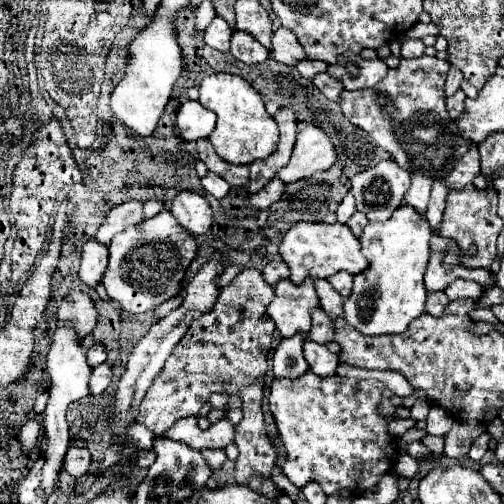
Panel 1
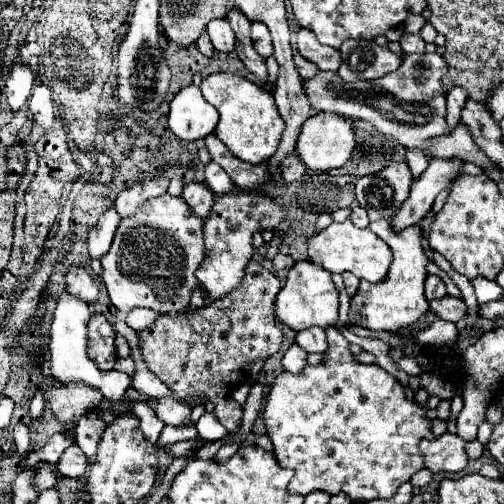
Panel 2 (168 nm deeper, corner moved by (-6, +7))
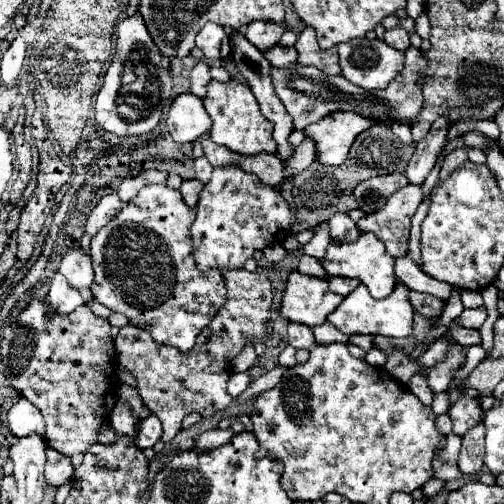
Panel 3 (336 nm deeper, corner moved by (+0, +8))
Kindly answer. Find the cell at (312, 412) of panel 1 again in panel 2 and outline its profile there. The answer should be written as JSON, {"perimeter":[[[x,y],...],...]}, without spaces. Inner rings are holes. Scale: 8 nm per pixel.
{"perimeter":[[[327,327],[327,351],[321,365],[306,365],[303,371],[281,373],[265,401],[263,423],[267,435],[275,447],[275,457],[281,467],[293,469],[289,491],[295,495],[309,495],[313,491],[325,491],[329,495],[347,493],[355,503],[367,503],[373,499],[391,499],[399,485],[411,479],[413,473],[425,467],[419,443],[423,439],[435,439],[431,421],[425,417],[427,403],[417,405],[405,397],[403,385],[379,365],[359,363],[351,351],[347,339],[337,327]]]}

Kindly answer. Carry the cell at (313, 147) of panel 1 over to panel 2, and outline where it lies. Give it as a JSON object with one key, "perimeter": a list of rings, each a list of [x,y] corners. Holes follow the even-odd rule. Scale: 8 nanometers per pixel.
{"perimeter":[[[317,113],[311,119],[307,119],[301,127],[301,135],[297,139],[297,153],[301,161],[309,169],[317,171],[327,171],[327,169],[337,169],[343,167],[355,149],[355,127],[353,121],[335,113]]]}

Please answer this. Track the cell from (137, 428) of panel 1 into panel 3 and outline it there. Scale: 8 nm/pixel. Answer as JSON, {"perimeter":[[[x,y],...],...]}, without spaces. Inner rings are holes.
{"perimeter":[[[149,416],[139,420],[137,426],[137,440],[135,444],[139,448],[151,448],[159,438],[161,438],[161,420],[157,420],[157,416]]]}

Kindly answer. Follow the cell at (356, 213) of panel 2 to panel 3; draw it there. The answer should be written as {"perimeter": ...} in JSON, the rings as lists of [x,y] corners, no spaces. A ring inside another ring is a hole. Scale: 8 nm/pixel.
{"perimeter":[[[337,212],[329,218],[329,228],[331,228],[331,238],[333,240],[357,240],[359,238],[359,228],[357,224],[349,218],[347,212]]]}

